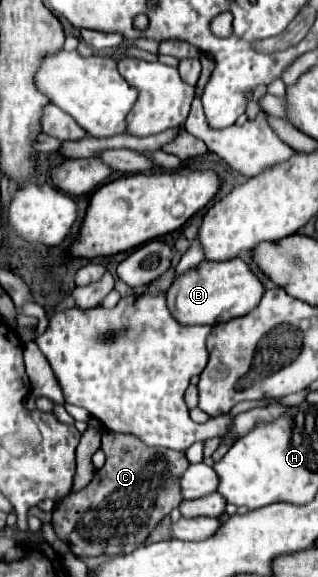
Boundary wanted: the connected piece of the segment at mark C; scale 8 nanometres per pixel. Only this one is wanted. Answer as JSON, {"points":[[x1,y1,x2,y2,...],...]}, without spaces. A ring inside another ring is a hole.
{"points":[[103,431,101,449,107,455,105,465,91,483,77,493,67,495,53,513,57,535,79,557,97,557,107,545,141,545,149,531,177,507,183,497,179,477,187,469,185,453,173,449,145,447,133,435]]}

